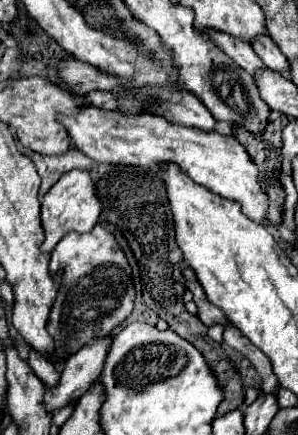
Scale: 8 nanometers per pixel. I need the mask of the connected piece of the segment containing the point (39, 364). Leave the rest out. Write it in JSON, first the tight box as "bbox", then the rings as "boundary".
{"bbox":[28,349,60,387],"boundary":[[[30,349],[30,353],[28,353],[28,363],[30,363],[30,367],[34,369],[34,373],[44,381],[46,387],[54,387],[54,385],[58,383],[60,371],[58,371],[50,361],[46,361],[42,355],[38,355],[36,349]]]}

